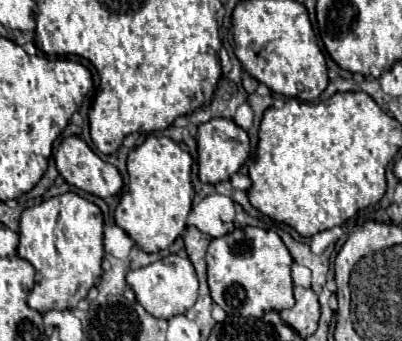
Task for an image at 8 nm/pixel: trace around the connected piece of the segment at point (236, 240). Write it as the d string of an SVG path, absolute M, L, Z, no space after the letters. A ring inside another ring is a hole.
M244 227L212 239L206 251L206 263L210 295L226 315L264 317L268 311L284 311L294 305L290 277L292 257L274 231Z

